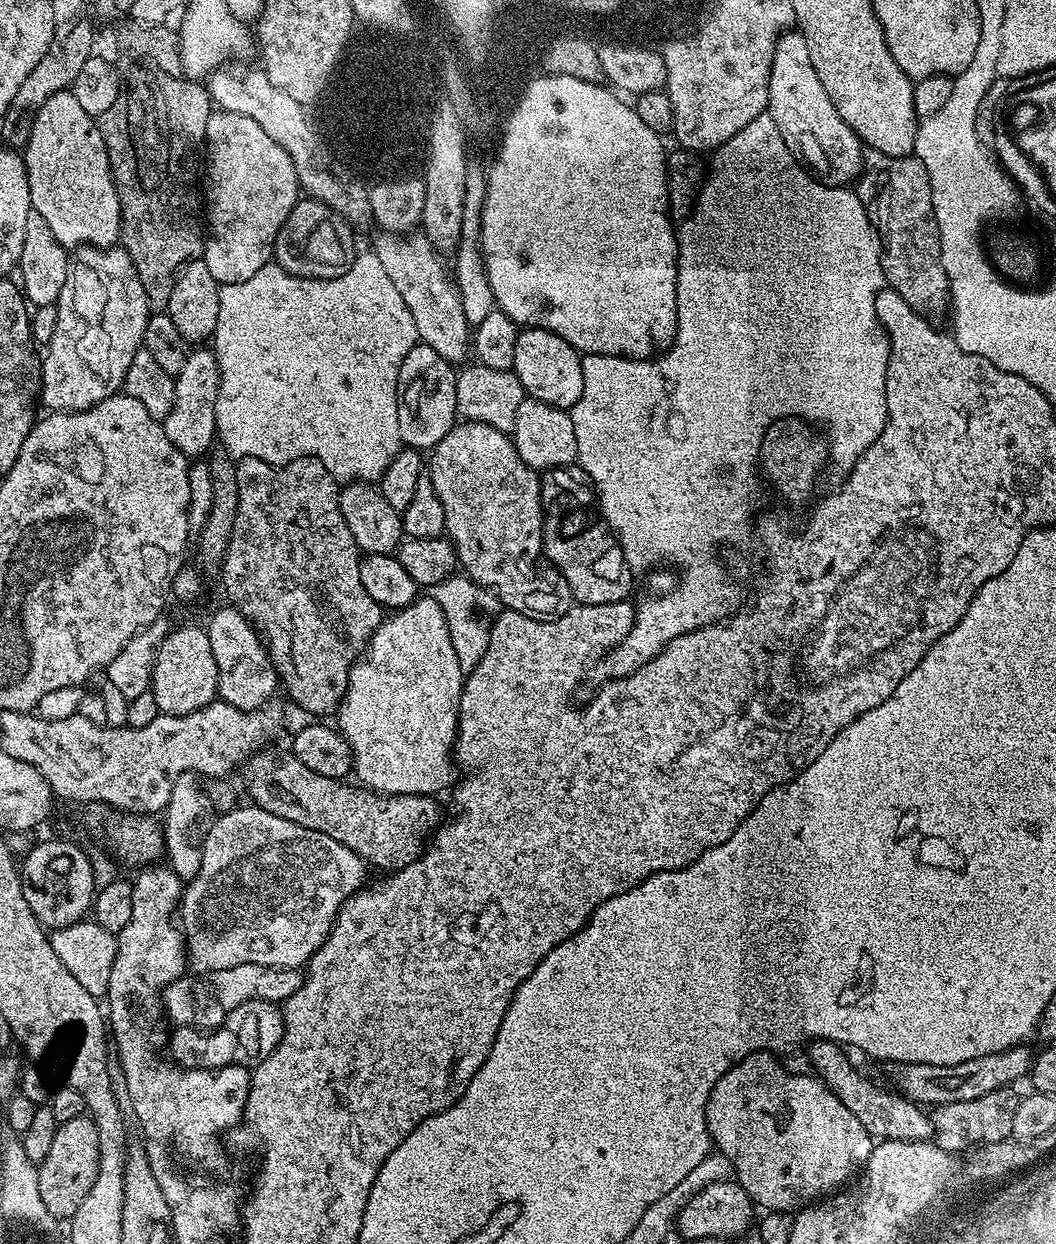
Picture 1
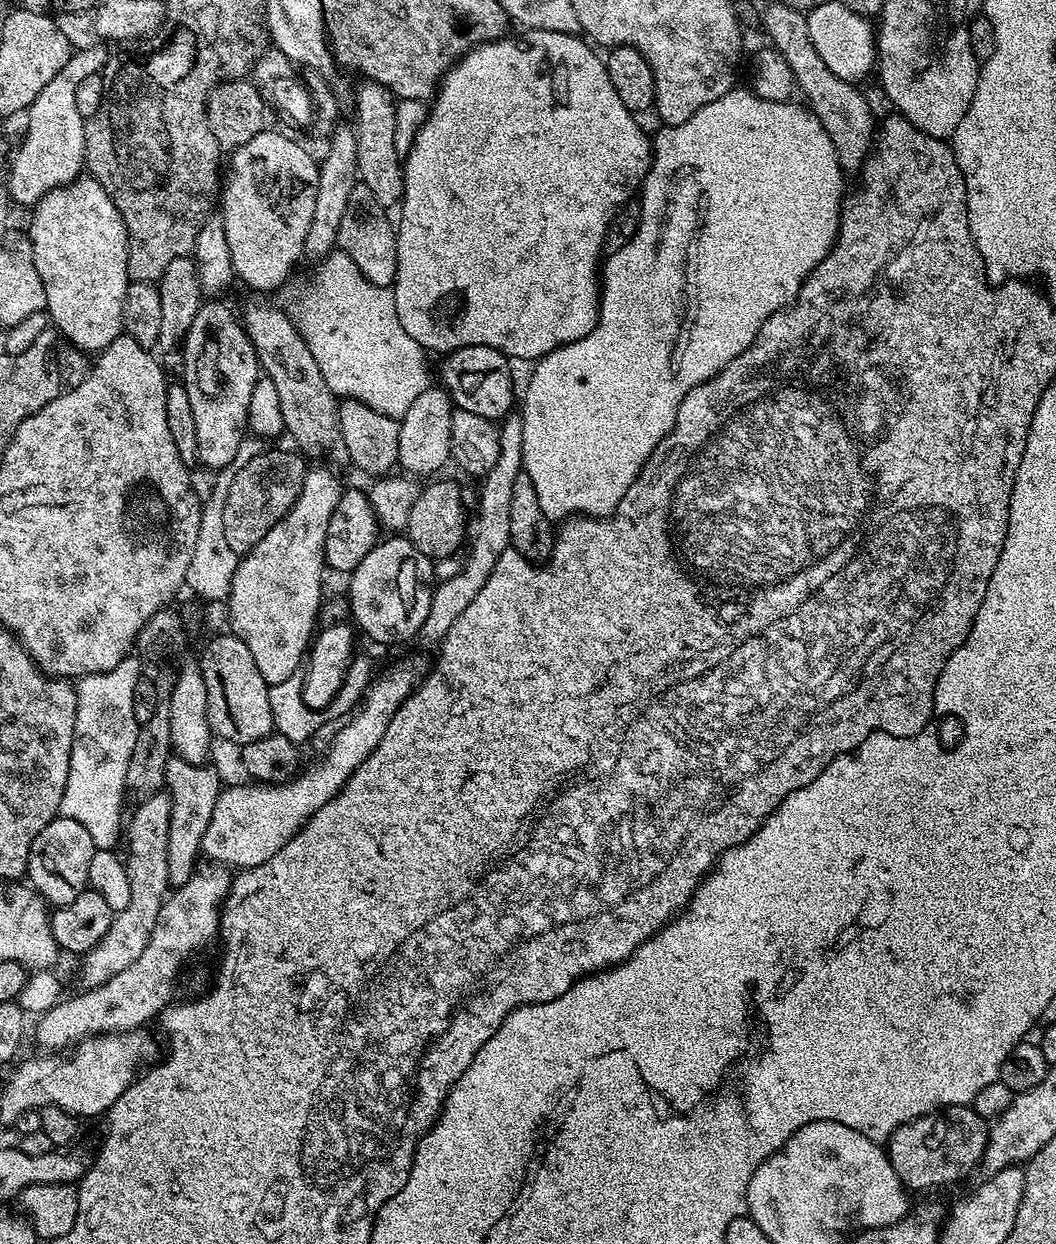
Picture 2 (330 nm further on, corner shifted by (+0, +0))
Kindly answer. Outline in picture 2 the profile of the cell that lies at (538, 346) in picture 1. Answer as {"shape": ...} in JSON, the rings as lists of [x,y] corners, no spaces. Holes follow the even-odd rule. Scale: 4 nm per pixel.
{"shape":[[[466,346],[447,353],[440,364],[440,380],[453,405],[462,410],[470,410],[470,414],[478,414],[493,422],[500,422],[513,411],[512,408],[512,368],[509,357],[490,346]]]}

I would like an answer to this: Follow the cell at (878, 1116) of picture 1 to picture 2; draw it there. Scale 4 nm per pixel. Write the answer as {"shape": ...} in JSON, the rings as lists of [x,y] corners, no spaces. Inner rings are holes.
{"shape":[[[951,1104],[908,1124],[899,1124],[886,1142],[894,1174],[898,1174],[904,1187],[909,1190],[944,1188],[947,1184],[956,1184],[979,1169],[986,1150],[989,1127],[989,1121],[967,1104]]]}

